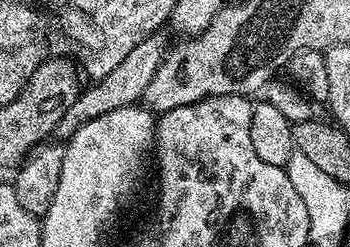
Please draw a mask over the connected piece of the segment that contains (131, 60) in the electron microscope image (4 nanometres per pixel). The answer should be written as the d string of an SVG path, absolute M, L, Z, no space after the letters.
M160 31L141 39L141 43L137 43L137 47L133 47L133 51L129 51L129 55L125 55L125 59L121 59L121 63L117 63L113 71L109 71L109 75L105 75L100 81L88 84L88 89L86 86L80 92L79 97L57 123L54 136L62 139L71 138L83 124L89 123L99 115L106 115L109 111L121 107L138 106L145 95L145 87L149 87L153 75L157 75L157 67L161 67L163 56L167 54L169 40L167 41L165 34L166 32Z

